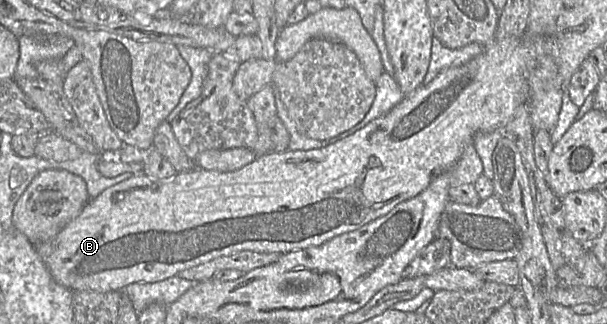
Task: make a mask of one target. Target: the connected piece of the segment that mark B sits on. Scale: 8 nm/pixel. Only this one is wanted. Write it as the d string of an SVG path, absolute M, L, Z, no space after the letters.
M525 40L517 46L500 45L494 41L486 46L481 54L466 64L440 72L428 85L422 85L411 94L404 96L401 102L384 116L372 120L352 135L325 147L313 150L271 151L258 156L252 163L232 172L217 172L195 167L188 171L176 173L172 178L162 180L154 180L146 175L133 175L90 199L76 218L63 227L53 238L35 245L36 249L51 276L58 284L72 291L108 292L122 290L127 285L136 282L152 283L161 281L177 275L182 270L238 251L287 253L322 245L336 236L361 228L387 214L397 204L421 193L436 176L450 170L456 164L466 147L474 143L477 133L503 129L513 116L516 108L526 101L529 103L528 76L530 73L530 60L530 47L527 46Z

